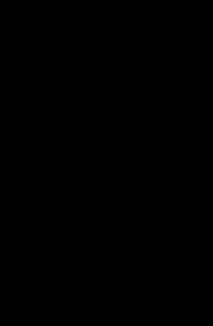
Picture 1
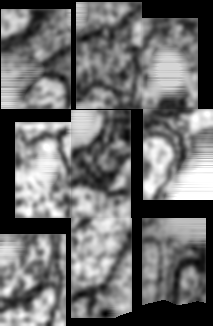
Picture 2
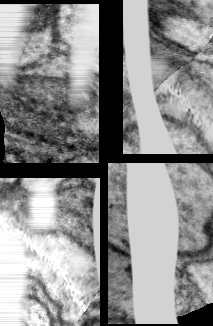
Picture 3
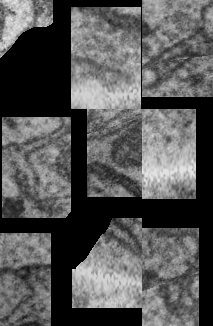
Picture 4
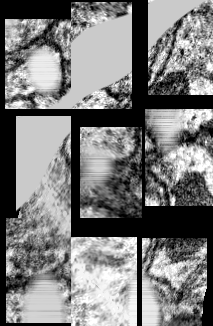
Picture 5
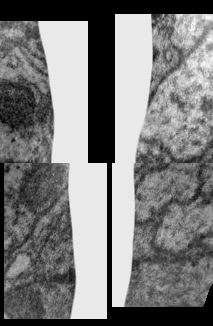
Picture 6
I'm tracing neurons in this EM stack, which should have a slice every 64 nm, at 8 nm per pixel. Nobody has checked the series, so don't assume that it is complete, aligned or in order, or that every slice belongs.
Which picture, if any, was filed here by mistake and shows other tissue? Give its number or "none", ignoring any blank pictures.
3

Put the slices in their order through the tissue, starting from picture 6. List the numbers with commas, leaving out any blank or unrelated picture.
6, 4, 5, 2

